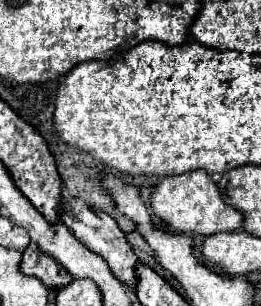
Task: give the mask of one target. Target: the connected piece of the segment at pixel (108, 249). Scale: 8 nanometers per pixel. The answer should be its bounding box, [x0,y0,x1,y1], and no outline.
[62,198,138,290]

